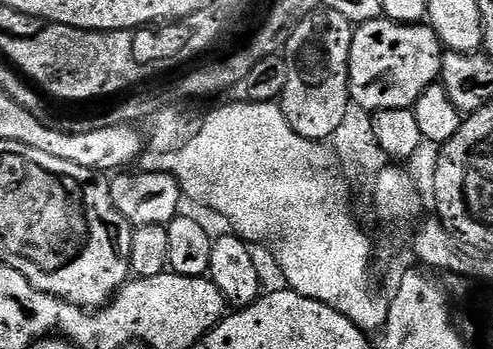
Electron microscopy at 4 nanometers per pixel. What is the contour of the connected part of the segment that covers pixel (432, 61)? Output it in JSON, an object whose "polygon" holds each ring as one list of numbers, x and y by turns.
{"polygon":[[386,17,355,27,349,53,352,104,370,113,406,111,440,78,445,48,430,25,395,23]]}

